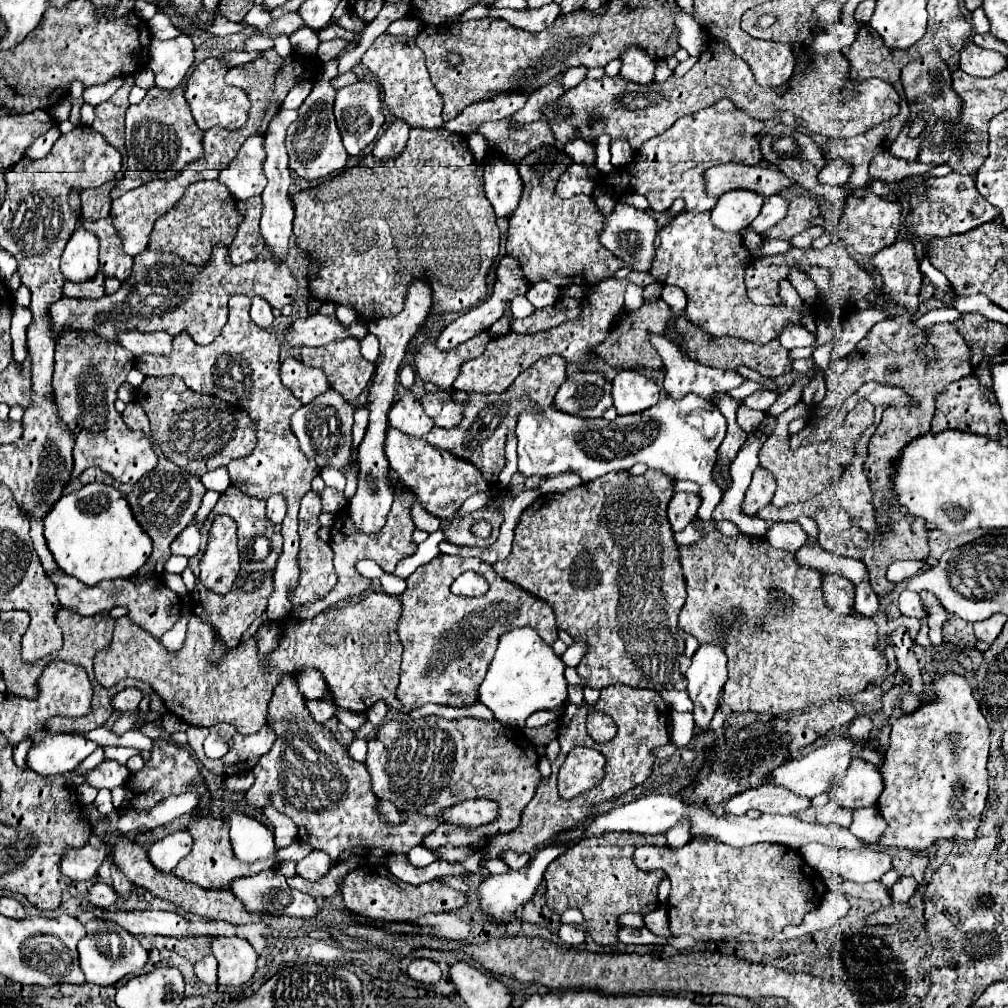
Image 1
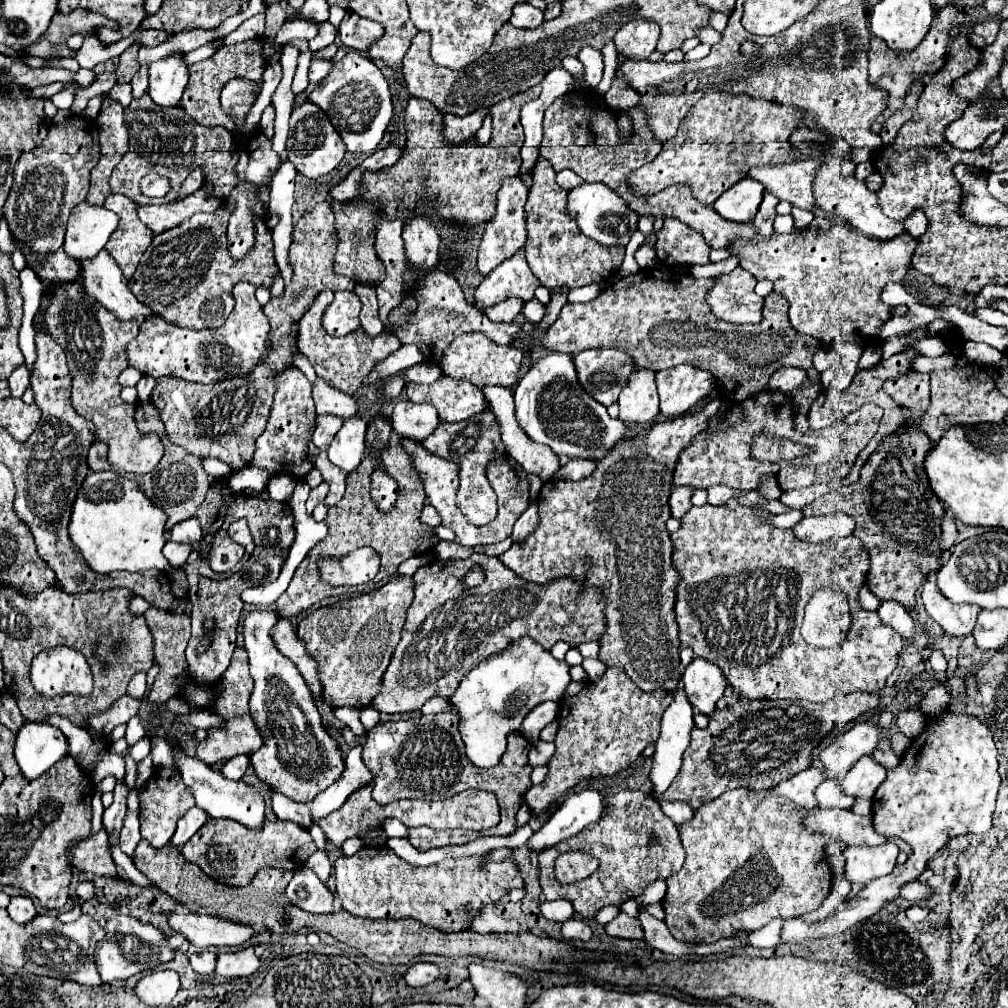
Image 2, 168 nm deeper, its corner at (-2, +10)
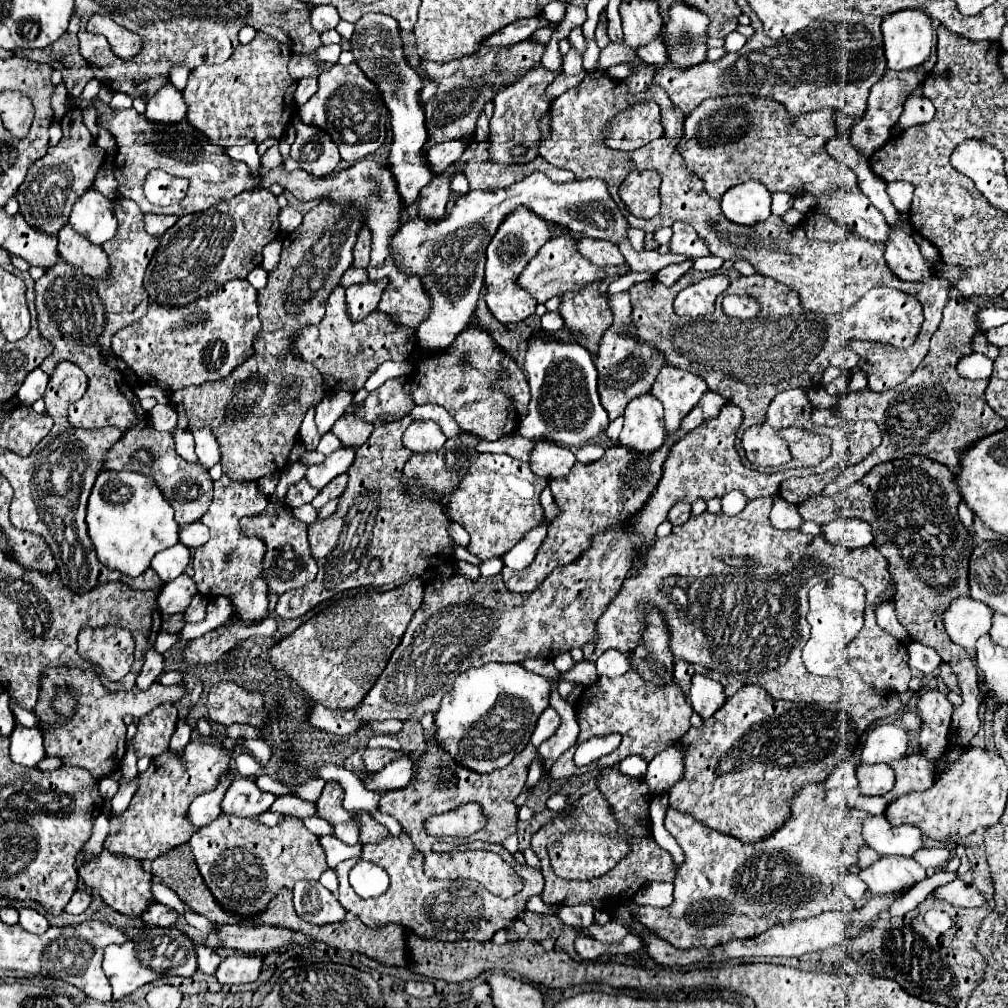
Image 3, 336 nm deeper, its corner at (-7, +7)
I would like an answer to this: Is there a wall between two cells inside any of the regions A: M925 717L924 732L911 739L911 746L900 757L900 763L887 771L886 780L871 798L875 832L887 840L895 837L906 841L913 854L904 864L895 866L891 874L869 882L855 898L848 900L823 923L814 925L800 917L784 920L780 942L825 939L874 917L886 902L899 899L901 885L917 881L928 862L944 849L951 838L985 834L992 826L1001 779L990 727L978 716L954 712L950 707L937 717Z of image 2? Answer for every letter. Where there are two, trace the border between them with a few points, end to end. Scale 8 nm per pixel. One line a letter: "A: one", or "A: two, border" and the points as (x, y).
A: one

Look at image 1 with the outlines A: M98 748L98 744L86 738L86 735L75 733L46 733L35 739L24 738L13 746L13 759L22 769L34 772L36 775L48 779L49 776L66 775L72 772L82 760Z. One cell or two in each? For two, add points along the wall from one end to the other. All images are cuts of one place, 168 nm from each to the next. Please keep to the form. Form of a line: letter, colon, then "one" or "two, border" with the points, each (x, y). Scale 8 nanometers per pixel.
A: two, border (33, 739), (25, 756), (25, 766), (27, 768)

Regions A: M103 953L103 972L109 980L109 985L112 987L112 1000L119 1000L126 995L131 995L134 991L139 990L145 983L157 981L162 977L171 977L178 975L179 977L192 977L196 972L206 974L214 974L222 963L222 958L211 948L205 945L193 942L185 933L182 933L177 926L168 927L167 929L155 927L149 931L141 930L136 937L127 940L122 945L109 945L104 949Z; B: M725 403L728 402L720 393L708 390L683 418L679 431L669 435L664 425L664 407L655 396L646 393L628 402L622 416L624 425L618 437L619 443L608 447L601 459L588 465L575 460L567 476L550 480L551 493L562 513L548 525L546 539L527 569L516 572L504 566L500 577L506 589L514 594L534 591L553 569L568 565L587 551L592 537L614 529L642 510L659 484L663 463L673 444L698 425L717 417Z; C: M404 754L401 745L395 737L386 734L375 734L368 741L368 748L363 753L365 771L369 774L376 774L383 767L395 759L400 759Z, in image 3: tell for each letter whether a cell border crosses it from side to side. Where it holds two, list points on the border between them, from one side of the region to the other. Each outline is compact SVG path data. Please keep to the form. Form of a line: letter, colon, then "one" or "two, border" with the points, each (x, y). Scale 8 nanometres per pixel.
A: two, border (196, 943), (195, 953), (198, 971)
B: two, border (666, 434), (660, 447), (648, 454), (636, 453), (625, 446), (617, 444)
C: two, border (368, 748), (382, 747), (390, 748), (393, 751), (400, 750)

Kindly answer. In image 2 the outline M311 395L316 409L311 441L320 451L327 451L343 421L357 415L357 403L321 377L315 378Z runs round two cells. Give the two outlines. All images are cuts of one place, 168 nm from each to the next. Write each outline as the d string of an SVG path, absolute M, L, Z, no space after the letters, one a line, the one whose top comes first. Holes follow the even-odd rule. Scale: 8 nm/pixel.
M315 378L311 395L318 414L335 414L335 417L342 417L343 421L357 415L355 399L330 385L324 378Z
M316 413L311 441L320 451L327 451L329 443L340 431L343 423L342 417L335 417L335 414Z

